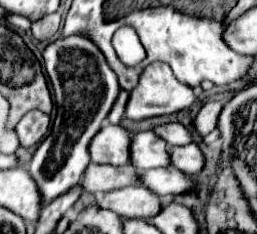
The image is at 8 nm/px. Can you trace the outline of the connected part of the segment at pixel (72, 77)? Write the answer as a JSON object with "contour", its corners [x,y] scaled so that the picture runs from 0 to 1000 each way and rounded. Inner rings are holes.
{"contour":[[[331,145],[222,162],[167,214],[167,256],[230,462],[198,573],[144,624],[128,658],[113,744],[128,752],[128,769],[144,769],[160,838],[175,838],[183,872],[191,855],[315,778],[331,718],[354,701],[346,607],[393,556],[401,513],[424,496],[471,368],[409,231]]]}

